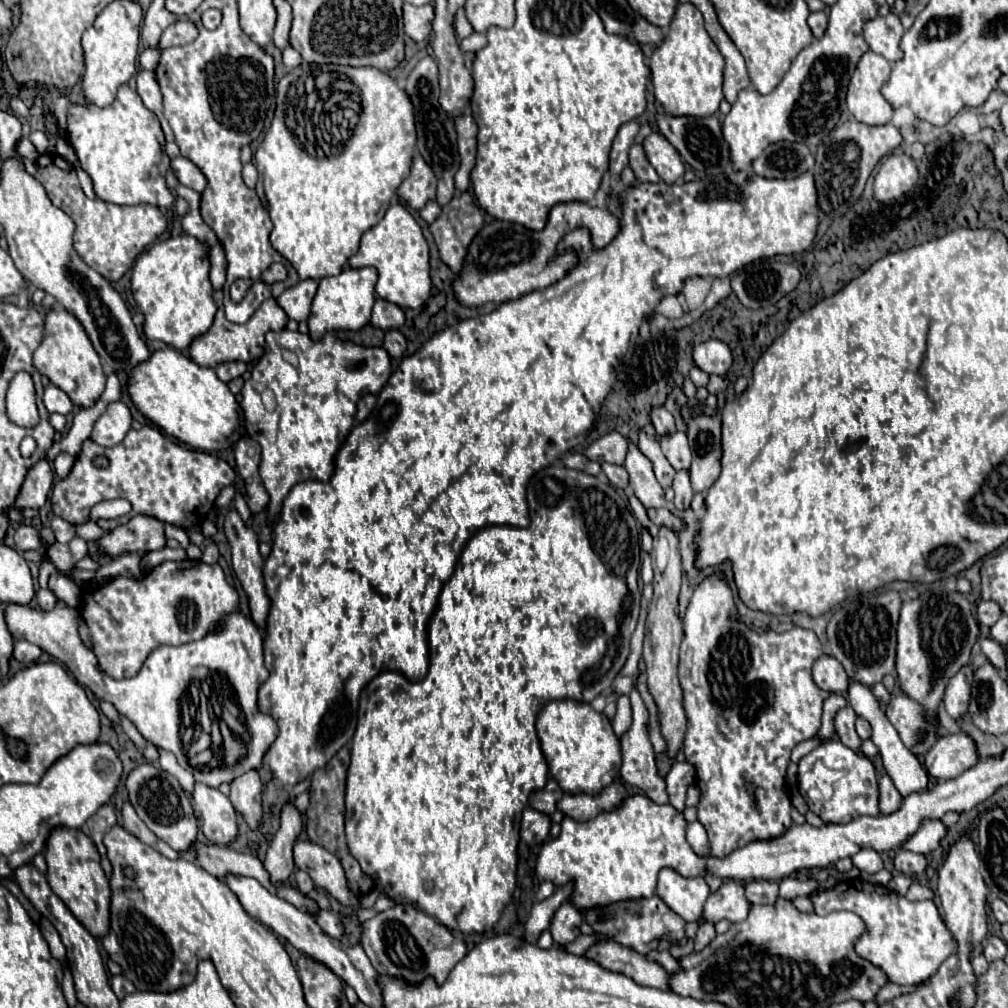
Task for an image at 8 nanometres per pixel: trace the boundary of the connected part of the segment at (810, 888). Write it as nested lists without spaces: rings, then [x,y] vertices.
[[[788,876],[788,878],[782,878],[782,880],[780,880],[778,888],[780,888],[778,894],[780,894],[782,898],[792,900],[792,898],[796,898],[796,896],[810,896],[810,894],[818,888],[818,882],[816,882],[816,880],[806,880],[806,882],[802,882],[802,880],[794,878],[794,876]]]

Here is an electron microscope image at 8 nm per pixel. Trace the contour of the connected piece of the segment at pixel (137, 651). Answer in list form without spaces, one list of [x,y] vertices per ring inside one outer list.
[[[200,560],[164,562],[142,580],[118,576],[88,592],[92,592],[88,598],[86,590],[82,594],[82,616],[90,628],[98,664],[110,678],[136,676],[156,646],[182,646],[200,640],[218,628],[222,616],[240,610],[238,592],[226,582],[220,564],[204,564]]]

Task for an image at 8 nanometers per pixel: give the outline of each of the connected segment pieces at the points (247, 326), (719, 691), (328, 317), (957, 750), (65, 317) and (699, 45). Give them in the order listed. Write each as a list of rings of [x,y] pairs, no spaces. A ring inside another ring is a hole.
[[[218,292],[218,312],[214,318],[214,324],[210,326],[208,332],[204,332],[196,340],[192,340],[192,344],[188,348],[190,356],[196,364],[208,366],[208,368],[214,368],[220,362],[232,362],[232,360],[256,362],[260,358],[260,354],[264,352],[264,334],[268,330],[282,330],[286,326],[286,320],[288,320],[288,316],[284,314],[284,310],[280,310],[280,306],[276,306],[276,300],[268,298],[260,304],[260,308],[254,312],[254,316],[248,322],[244,322],[244,324],[228,322],[224,316],[222,292]]]
[[[712,574],[708,578],[704,578],[704,582],[700,582],[694,588],[694,594],[688,602],[688,608],[684,612],[682,624],[684,624],[684,640],[680,646],[680,686],[684,690],[684,710],[688,716],[688,734],[684,740],[684,754],[686,760],[696,768],[696,784],[700,786],[700,802],[698,802],[698,820],[704,824],[708,838],[710,838],[710,852],[712,854],[720,854],[720,858],[724,858],[724,854],[730,854],[732,850],[744,846],[744,842],[752,842],[752,838],[776,838],[780,834],[784,834],[784,830],[788,830],[788,826],[792,826],[792,818],[790,818],[790,798],[786,792],[786,768],[790,762],[790,752],[798,742],[804,742],[808,738],[812,738],[818,728],[820,728],[820,716],[822,716],[822,702],[826,700],[828,692],[820,690],[814,680],[812,680],[812,664],[816,662],[816,658],[822,656],[822,646],[816,638],[816,634],[812,630],[806,628],[794,628],[790,632],[774,632],[774,630],[766,630],[762,634],[754,632],[750,626],[734,620],[736,616],[736,604],[732,598],[732,590],[726,582],[726,578],[722,574]]]
[[[344,266],[338,276],[328,276],[318,280],[318,292],[312,300],[312,310],[308,316],[308,334],[318,342],[330,330],[360,330],[370,322],[370,312],[376,300],[374,286],[378,272],[374,268],[350,268]]]
[[[958,732],[938,738],[932,750],[926,754],[926,770],[930,776],[950,780],[966,772],[978,762],[978,746],[970,734]]]
[[[56,308],[46,314],[44,338],[34,352],[34,366],[40,374],[48,376],[52,384],[62,388],[80,408],[94,406],[100,394],[104,392],[106,376],[102,372],[100,356],[96,354],[90,338],[84,334],[80,322],[76,322],[76,318],[72,318],[72,314],[68,314],[66,310]]]
[[[682,2],[676,8],[676,16],[670,24],[668,34],[662,44],[654,50],[650,58],[654,96],[668,114],[676,116],[708,116],[714,114],[720,106],[722,94],[722,72],[724,58],[712,42],[710,34],[704,28],[702,12],[690,4]]]

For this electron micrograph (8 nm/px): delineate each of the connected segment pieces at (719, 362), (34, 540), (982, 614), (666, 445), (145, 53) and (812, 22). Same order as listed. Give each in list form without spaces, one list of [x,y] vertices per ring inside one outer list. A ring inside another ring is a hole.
[[[708,340],[694,348],[694,364],[706,374],[726,374],[732,366],[732,352],[722,340]]]
[[[20,526],[16,536],[18,536],[18,548],[20,550],[38,550],[44,546],[42,538],[38,536],[38,532],[32,526]]]
[[[982,600],[980,604],[978,604],[978,620],[980,620],[980,624],[986,624],[986,626],[992,626],[992,624],[996,624],[996,620],[1002,616],[1002,610],[1000,610],[1000,606],[996,604],[996,602],[992,602],[992,600]]]
[[[678,428],[672,438],[662,438],[662,452],[674,470],[690,470],[692,452],[688,446],[686,432],[682,428]]]
[[[146,48],[146,50],[142,50],[138,60],[140,60],[140,66],[144,70],[154,70],[158,66],[158,60],[160,60],[160,48]]]
[[[812,12],[808,18],[808,26],[812,28],[814,38],[822,38],[828,26],[828,14],[826,12]]]

